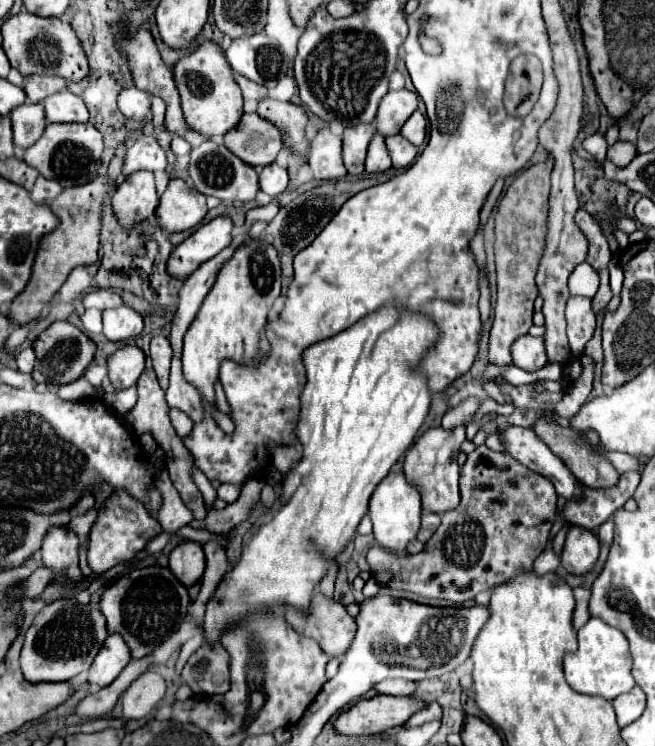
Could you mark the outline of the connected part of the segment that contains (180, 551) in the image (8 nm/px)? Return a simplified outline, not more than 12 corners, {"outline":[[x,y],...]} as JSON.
{"outline":[[179,543],[169,567],[185,587],[205,571],[203,547]]}

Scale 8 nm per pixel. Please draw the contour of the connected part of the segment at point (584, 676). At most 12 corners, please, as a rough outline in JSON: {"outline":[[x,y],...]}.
{"outline":[[591,617],[565,657],[577,693],[613,701],[635,687],[629,643]]}

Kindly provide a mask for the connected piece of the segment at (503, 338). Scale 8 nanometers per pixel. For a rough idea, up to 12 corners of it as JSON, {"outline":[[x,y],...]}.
{"outline":[[553,161],[509,185],[495,215],[489,362],[533,325]]}

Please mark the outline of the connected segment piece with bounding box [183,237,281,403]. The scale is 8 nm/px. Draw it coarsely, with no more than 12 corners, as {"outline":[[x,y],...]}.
{"outline":[[245,239],[191,323],[183,373],[215,403],[281,293],[277,249]]}

